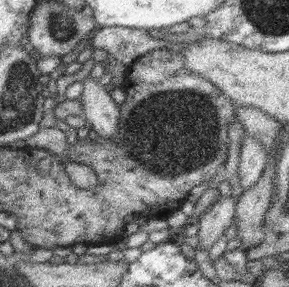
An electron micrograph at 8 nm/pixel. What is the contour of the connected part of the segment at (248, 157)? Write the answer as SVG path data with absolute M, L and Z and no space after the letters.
M244 135L241 140L240 166L238 170L238 184L242 190L248 190L262 177L269 164L269 157L262 149L259 141L249 135Z

